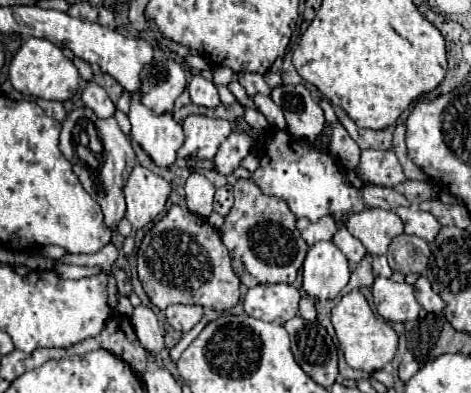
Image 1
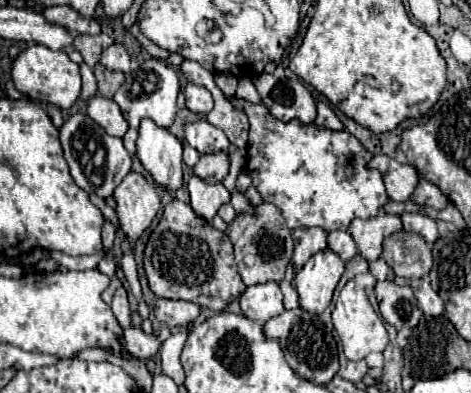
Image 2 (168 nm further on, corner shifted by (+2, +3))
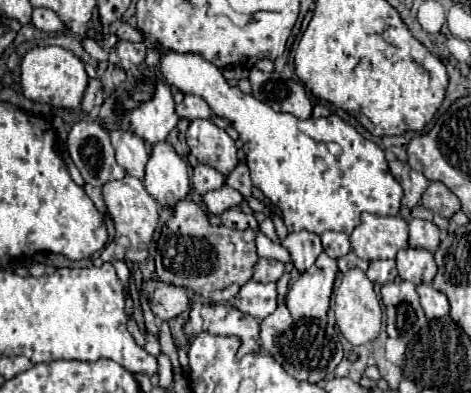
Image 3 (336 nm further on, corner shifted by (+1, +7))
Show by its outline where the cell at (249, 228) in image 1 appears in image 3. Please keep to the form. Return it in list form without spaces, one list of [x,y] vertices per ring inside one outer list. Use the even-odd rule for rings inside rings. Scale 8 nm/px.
[[[260,258],[256,268],[254,268],[254,280],[256,282],[278,282],[280,276],[284,274],[284,264],[278,262],[278,260],[266,260],[266,258]]]

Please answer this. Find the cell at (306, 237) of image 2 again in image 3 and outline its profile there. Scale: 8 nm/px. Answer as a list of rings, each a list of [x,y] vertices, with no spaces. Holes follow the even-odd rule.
[[[306,230],[290,232],[280,244],[290,252],[294,268],[298,272],[308,270],[314,264],[314,260],[318,258],[318,254],[322,252],[320,236],[312,234],[312,232],[306,232]]]

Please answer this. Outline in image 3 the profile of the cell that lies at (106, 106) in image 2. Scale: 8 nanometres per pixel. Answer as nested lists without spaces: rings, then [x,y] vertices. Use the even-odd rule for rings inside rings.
[[[122,130],[110,132],[110,140],[116,150],[116,162],[126,170],[126,174],[142,180],[148,162],[146,144],[138,140],[138,136],[134,136],[132,132],[122,132]]]

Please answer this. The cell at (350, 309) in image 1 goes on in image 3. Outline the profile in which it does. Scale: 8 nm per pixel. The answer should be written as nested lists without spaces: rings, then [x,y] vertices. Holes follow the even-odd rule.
[[[352,268],[344,274],[342,284],[338,286],[338,292],[334,296],[334,302],[336,302],[334,312],[336,312],[337,327],[350,344],[368,344],[378,336],[383,308],[374,292],[374,284],[368,280],[368,276],[360,268]]]

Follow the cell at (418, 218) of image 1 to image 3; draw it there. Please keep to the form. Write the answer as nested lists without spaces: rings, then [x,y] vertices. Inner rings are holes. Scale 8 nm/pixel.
[[[410,220],[410,246],[434,252],[440,244],[440,230],[426,220]]]

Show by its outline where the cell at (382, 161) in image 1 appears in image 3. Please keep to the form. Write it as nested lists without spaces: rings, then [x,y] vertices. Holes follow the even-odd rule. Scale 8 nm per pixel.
[[[400,160],[390,162],[390,172],[398,180],[398,184],[404,188],[404,200],[402,200],[402,204],[408,206],[408,208],[418,206],[424,190],[430,184],[428,178],[422,172],[412,170],[406,162],[400,162]]]

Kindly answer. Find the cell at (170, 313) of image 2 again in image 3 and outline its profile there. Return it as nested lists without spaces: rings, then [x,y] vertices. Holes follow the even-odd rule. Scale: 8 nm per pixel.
[[[144,280],[140,292],[146,296],[152,312],[160,320],[170,320],[190,308],[190,296],[184,288],[160,280]]]

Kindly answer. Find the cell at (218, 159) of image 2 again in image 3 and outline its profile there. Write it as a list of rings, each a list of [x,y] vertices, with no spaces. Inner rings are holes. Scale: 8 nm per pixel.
[[[198,164],[198,166],[194,168],[192,188],[194,188],[194,192],[198,192],[200,196],[204,196],[204,194],[210,192],[210,190],[220,188],[222,184],[224,184],[224,176],[222,176],[218,170],[214,170],[214,168],[206,166],[206,164]]]

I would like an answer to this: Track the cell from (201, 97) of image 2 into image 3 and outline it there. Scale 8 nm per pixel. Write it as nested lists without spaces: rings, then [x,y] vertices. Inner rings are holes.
[[[184,96],[184,100],[176,106],[178,118],[196,120],[196,118],[210,118],[210,106],[198,96]]]

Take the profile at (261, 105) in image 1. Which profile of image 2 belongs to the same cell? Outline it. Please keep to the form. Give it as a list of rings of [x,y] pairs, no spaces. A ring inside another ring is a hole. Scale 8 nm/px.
[[[241,78],[241,80],[239,80],[239,88],[237,88],[237,94],[235,94],[235,96],[237,96],[237,98],[243,98],[243,100],[247,100],[247,102],[251,102],[251,104],[261,104],[261,96],[259,96],[257,88],[255,88],[253,82],[247,80],[247,78]]]

